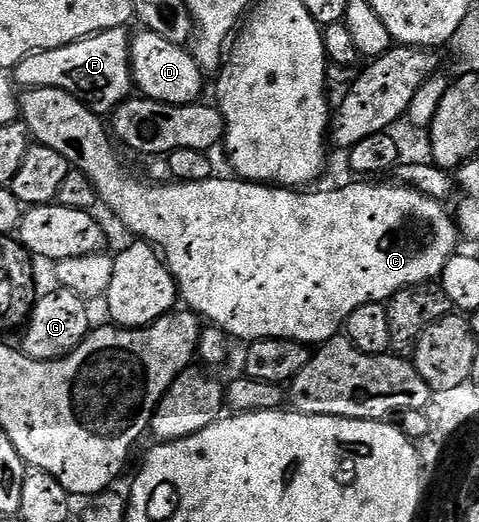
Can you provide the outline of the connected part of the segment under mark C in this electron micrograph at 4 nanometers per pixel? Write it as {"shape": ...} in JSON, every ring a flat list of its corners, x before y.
{"shape":[[32,87,23,90,20,95,20,119,21,122,26,124,27,132,37,142,48,145,48,149,56,149,56,153,61,153,72,164,73,170,82,171,86,174,88,181,94,183,99,200,110,206,111,213,134,234,131,236,149,243,151,247,161,252,164,256,166,268,170,270,176,281,181,302,195,315,205,320,207,324,225,331,227,336,234,341,237,341,237,339,246,339,245,341,291,339,307,345,324,344,335,338,345,328,347,317,356,309,360,309,360,305,386,303,397,291,403,291,405,287,415,287,418,283,429,283,437,280,441,276,444,265,448,265,450,258,459,250,460,232,455,216,451,212,449,215,442,208,445,206,439,200,428,197,411,187,399,185,394,181,391,181,391,183,382,183,386,181,354,181,358,183,350,183,347,187,338,187,335,191,310,191,314,189,291,189,264,183,248,183,246,180,237,177,229,177,230,179,211,177,204,181,192,181,191,183,179,183,177,181,149,183,146,179,137,179,118,160,118,155,114,152,115,144,112,142,107,128,106,131,102,128,103,120,91,111,81,99,77,99,75,95,70,95,66,91,61,91,55,87]]}

